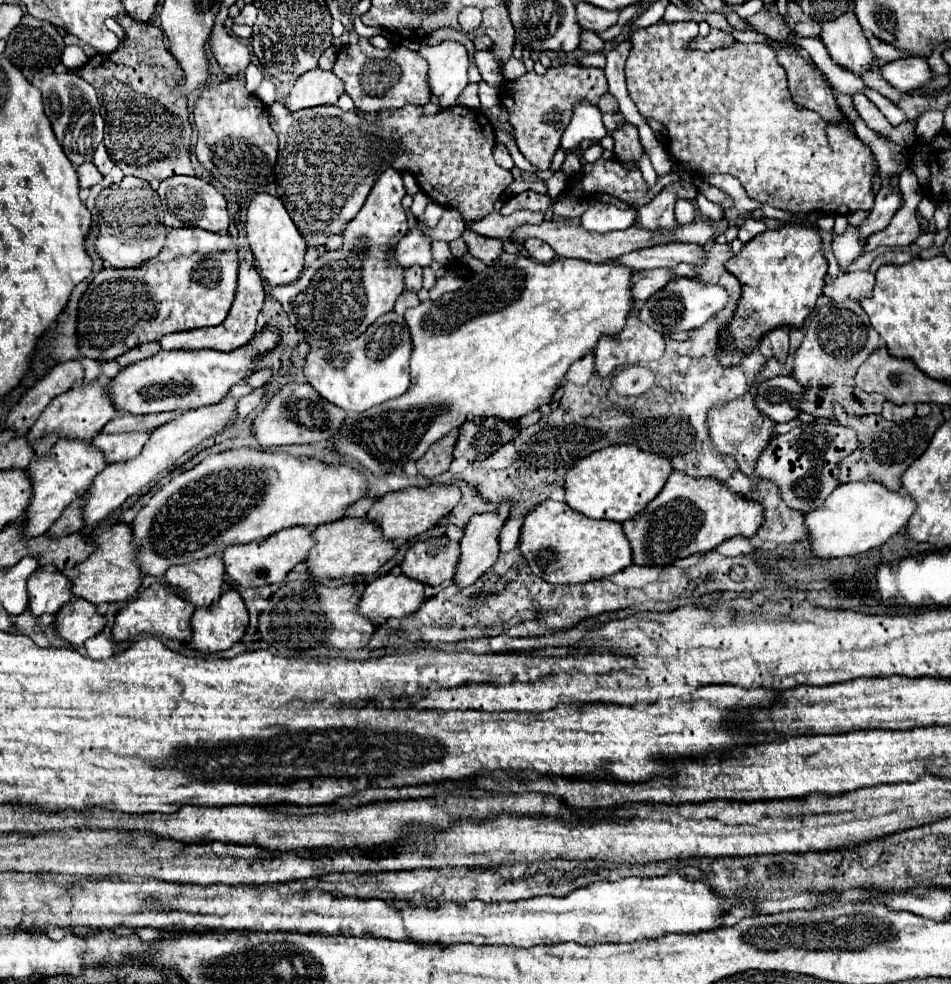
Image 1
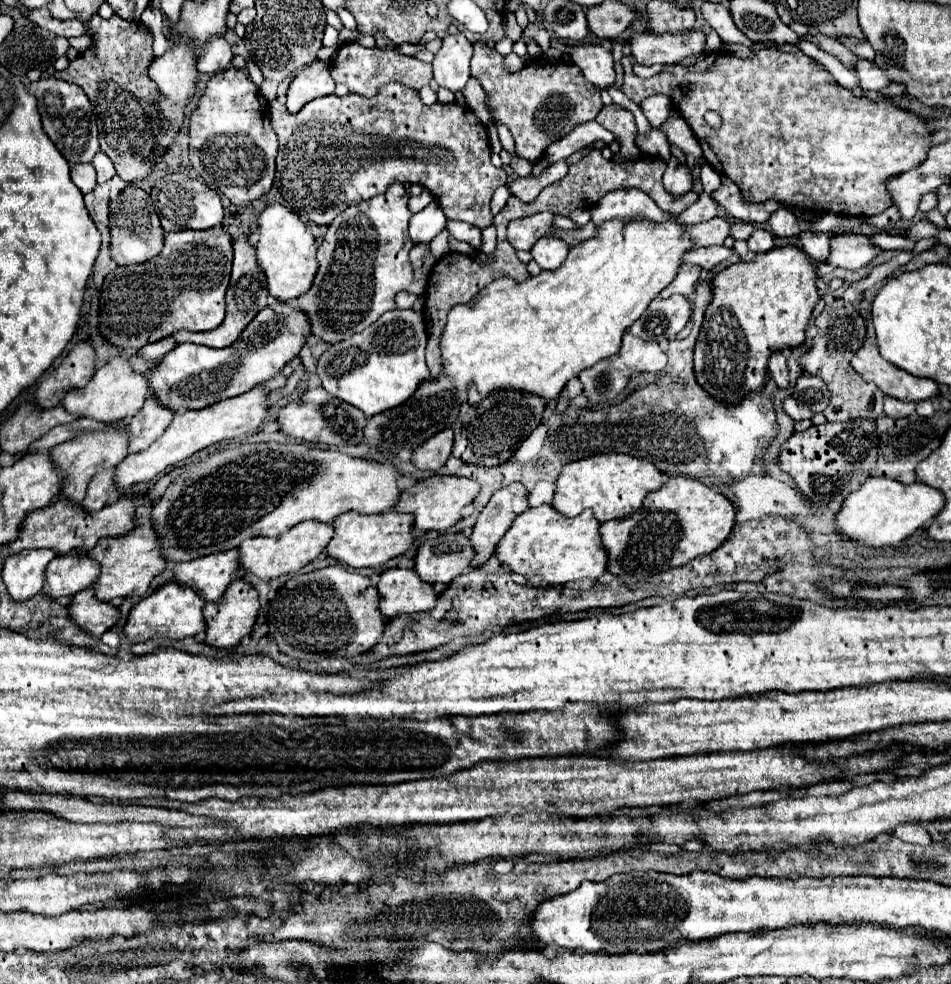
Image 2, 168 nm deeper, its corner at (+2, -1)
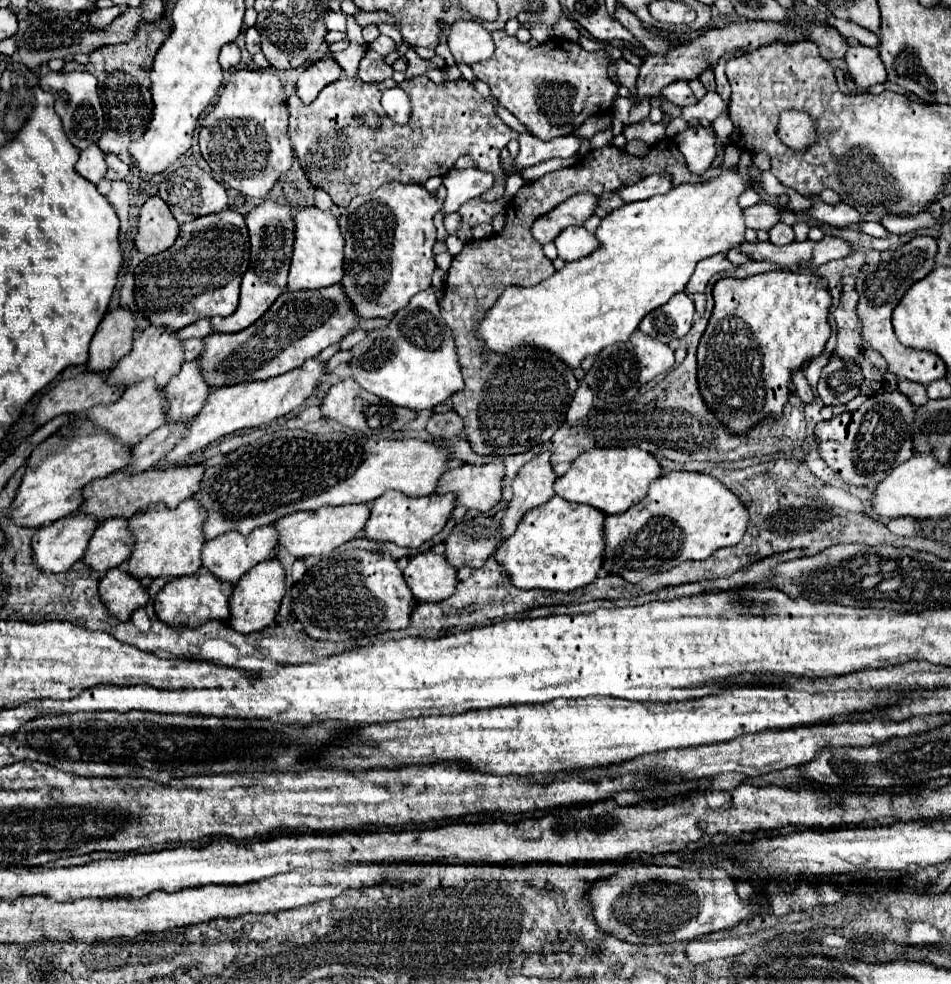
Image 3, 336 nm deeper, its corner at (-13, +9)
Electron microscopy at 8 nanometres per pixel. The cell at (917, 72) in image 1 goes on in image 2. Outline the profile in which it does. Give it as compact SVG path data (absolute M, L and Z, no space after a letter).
M858 58L854 70L856 70L856 78L862 90L882 90L888 86L888 78L884 76L884 72L880 72L880 68L876 68L868 60Z

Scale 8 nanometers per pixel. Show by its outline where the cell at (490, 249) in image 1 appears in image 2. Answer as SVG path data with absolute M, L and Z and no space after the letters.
M448 220L446 222L448 232L462 242L468 242L470 246L474 246L476 250L482 246L482 238L480 238L480 230L468 222L458 222L458 220Z

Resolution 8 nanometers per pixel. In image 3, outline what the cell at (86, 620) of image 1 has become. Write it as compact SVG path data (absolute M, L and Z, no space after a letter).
M119 568L109 570L101 578L99 596L101 596L103 604L107 606L107 610L111 610L111 614L115 614L117 620L121 620L121 622L127 622L131 618L131 614L137 608L145 606L149 600L141 582L135 580L133 576L129 576L125 570L121 572Z

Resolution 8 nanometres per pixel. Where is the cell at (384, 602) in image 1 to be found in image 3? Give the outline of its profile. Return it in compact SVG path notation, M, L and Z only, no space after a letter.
M433 552L409 558L403 576L417 602L441 602L455 592L457 584L457 570L447 564L443 554Z

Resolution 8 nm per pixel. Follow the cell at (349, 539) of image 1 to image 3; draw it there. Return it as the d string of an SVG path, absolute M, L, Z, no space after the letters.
M385 492L371 504L371 516L367 520L367 526L363 528L363 538L373 540L377 544L393 542L397 546L405 548L419 548L427 540L431 540L437 532L443 530L445 522L449 520L451 510L455 508L455 496L453 494L429 494L421 498L409 498L403 492Z

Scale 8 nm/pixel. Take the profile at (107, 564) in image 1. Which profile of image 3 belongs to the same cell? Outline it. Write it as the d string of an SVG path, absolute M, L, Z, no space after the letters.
M195 498L183 500L177 508L165 508L165 506L151 506L145 512L135 514L135 518L129 518L129 532L133 534L133 552L127 560L127 572L137 578L171 578L171 576L187 576L195 574L201 566L201 546L203 546L203 534L201 526L207 518L207 512L199 506Z

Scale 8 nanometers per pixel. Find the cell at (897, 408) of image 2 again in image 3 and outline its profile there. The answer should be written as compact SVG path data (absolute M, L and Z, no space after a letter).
M899 380L899 390L911 400L913 406L923 406L929 402L925 386L917 384L917 382L907 382L907 380Z

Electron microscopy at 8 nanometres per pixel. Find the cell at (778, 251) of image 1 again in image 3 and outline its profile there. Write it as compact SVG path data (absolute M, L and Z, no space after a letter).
M799 266L797 270L771 270L741 280L721 278L713 286L713 298L715 308L697 350L699 388L715 416L733 434L741 434L767 414L779 416L787 404L791 372L801 368L805 360L823 352L825 342L831 336L831 326L827 322L831 294L827 288L819 286L819 276L813 270Z

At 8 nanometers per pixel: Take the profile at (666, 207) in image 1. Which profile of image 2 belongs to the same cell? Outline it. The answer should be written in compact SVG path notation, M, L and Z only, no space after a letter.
M674 156L666 164L668 168L664 172L664 188L674 196L682 196L690 192L692 190L692 170Z

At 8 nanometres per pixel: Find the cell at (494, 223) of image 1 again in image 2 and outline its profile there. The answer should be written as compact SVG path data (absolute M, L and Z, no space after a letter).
M544 212L544 214L534 214L530 218L512 220L508 224L508 242L516 250L532 250L536 240L540 240L554 228L552 224L554 216L556 214L552 212Z

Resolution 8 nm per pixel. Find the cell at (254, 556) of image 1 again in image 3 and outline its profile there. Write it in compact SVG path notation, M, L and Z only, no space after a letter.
M347 504L347 506L323 506L315 512L295 512L287 518L279 518L273 526L279 534L279 546L283 546L295 558L307 556L327 556L353 536L357 536L369 518L367 504Z

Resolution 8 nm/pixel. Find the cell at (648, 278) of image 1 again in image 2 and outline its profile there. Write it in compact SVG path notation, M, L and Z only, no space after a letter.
M682 264L676 280L660 296L662 298L670 298L674 294L690 296L692 290L694 290L694 286L696 286L696 282L698 282L698 278L700 278L700 272L702 272L702 268L696 266L696 264Z

